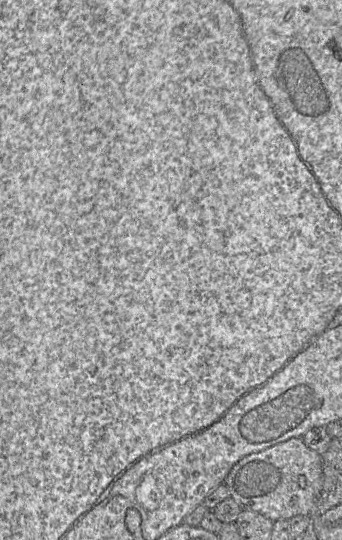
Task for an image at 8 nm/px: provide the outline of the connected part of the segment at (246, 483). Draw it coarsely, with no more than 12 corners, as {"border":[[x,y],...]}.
{"border":[[302,438],[240,459],[230,497],[274,522],[315,517],[322,456]]}

